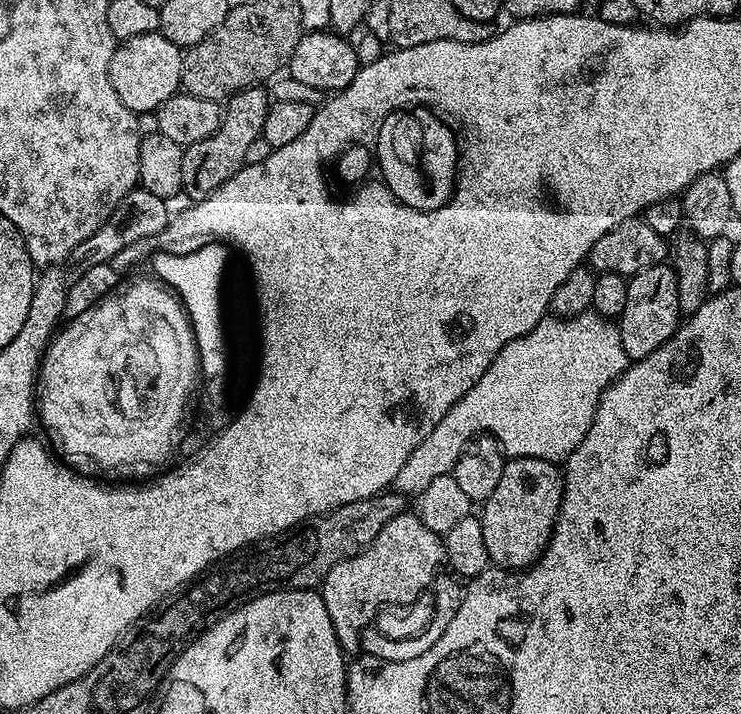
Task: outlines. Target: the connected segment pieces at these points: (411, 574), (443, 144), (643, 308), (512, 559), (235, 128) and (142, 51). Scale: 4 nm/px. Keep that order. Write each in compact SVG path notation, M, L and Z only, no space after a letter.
M405 510L399 512L394 518L390 518L390 522L386 522L386 526L382 526L382 530L378 530L378 538L374 538L374 542L366 551L338 562L334 566L334 570L330 570L330 574L326 574L319 593L326 602L326 610L330 613L330 622L334 622L334 630L338 634L338 642L342 646L342 650L346 654L359 653L361 646L360 636L352 636L352 634L346 636L346 626L342 624L340 614L338 616L334 614L336 612L334 600L336 600L336 590L340 588L338 586L340 574L352 574L350 566L378 566L378 574L382 570L388 572L386 576L390 578L390 582L384 582L384 584L392 586L390 594L388 594L388 596L392 596L392 604L408 604L414 603L423 592L427 592L433 587L433 581L437 573L441 571L445 560L441 533L427 528L415 511Z
M424 106L398 108L382 122L375 144L382 183L406 206L429 212L451 198L458 175L458 140L439 115Z
M671 263L655 264L628 280L626 310L622 310L618 318L618 327L622 350L626 350L629 361L641 360L646 358L646 354L654 354L658 346L665 344L675 334L681 323L678 278Z
M511 457L505 463L498 486L483 500L482 510L478 512L489 561L495 567L509 570L531 568L548 549L552 531L560 516L563 493L564 473L553 461Z
M257 86L254 88L243 88L241 92L235 92L233 96L229 96L226 103L222 108L222 119L220 125L218 126L218 130L214 134L210 134L210 138L202 138L202 142L194 142L193 144L187 145L184 148L184 157L182 158L182 192L186 197L189 196L189 201L199 202L205 200L210 194L214 194L214 190L218 190L218 186L222 186L225 184L227 180L230 178L234 178L234 174L238 169L243 168L245 165L244 159L246 158L246 149L248 149L250 142L253 142L254 139L261 136L263 133L264 127L266 126L266 114L268 113L268 106L270 103L270 96L267 91L263 87Z
M159 32L138 34L138 38L117 43L110 58L110 86L114 86L114 94L122 98L122 106L131 112L155 112L158 106L162 106L162 102L166 102L166 98L181 91L183 61L182 49L167 41Z

